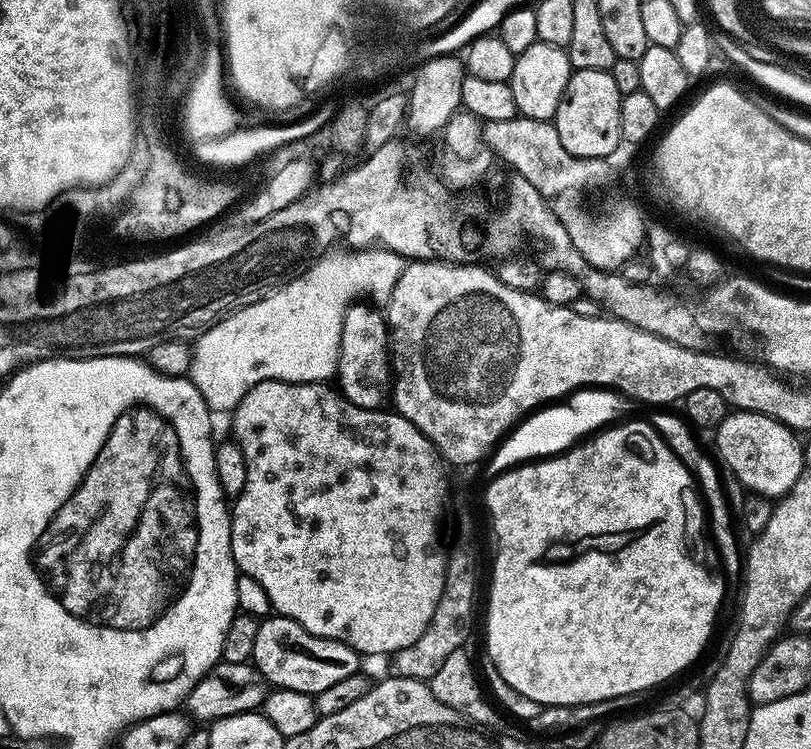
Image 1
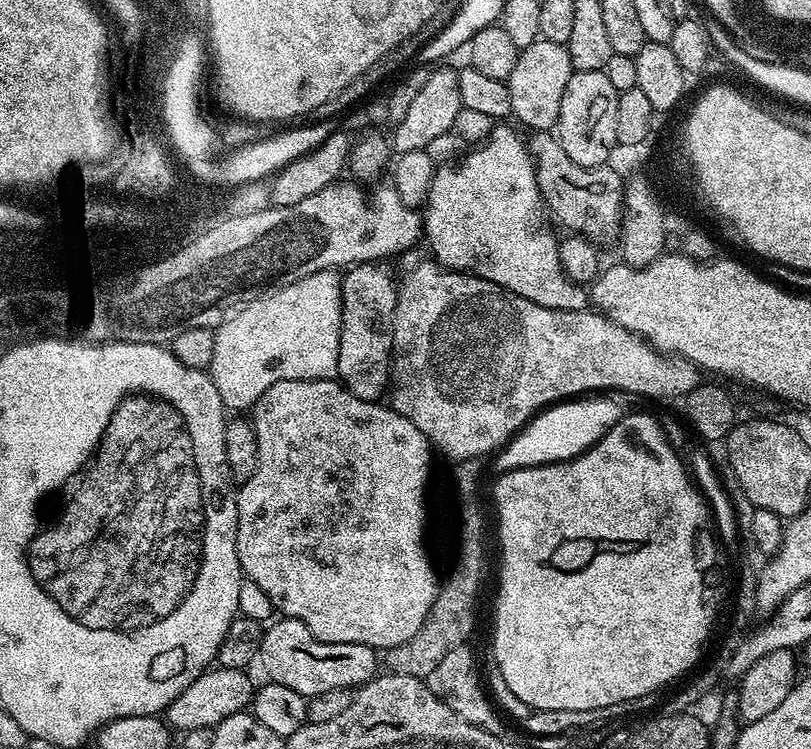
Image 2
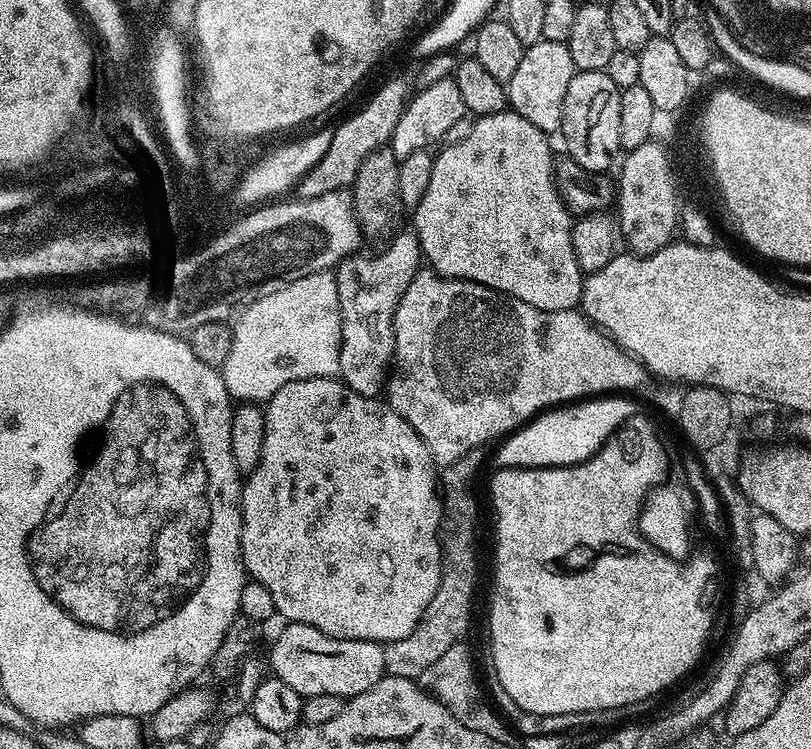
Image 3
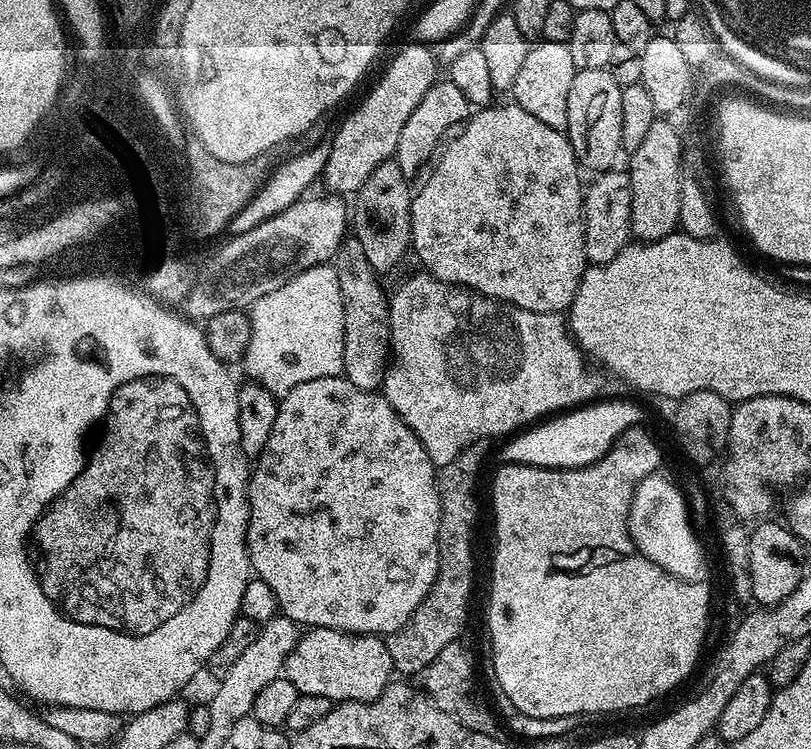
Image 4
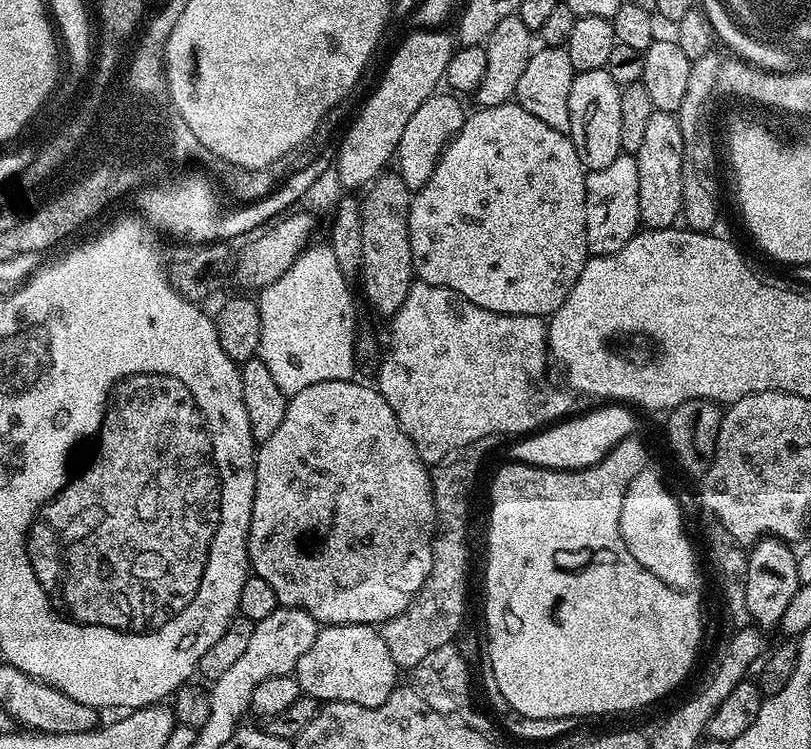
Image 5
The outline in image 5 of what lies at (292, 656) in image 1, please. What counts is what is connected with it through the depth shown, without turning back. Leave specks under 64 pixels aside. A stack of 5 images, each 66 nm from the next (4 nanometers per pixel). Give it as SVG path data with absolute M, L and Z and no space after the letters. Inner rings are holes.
M330 624L317 631L310 650L298 658L294 673L301 693L315 700L341 700L358 706L382 706L398 686L398 669L375 624Z

